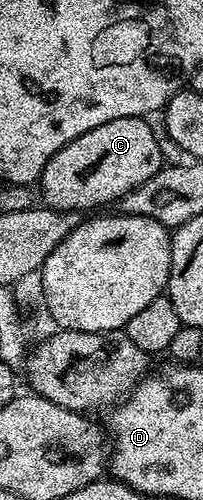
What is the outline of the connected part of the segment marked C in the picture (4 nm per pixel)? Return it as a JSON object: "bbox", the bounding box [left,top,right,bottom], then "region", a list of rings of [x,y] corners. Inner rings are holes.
{"bbox":[38,117,166,213],"region":[[[123,117],[122,119],[114,119],[110,123],[102,123],[102,127],[94,127],[94,131],[86,131],[86,135],[78,135],[78,139],[74,139],[70,143],[66,143],[66,147],[62,147],[62,151],[58,151],[50,159],[50,163],[46,163],[46,167],[42,171],[38,182],[38,190],[44,196],[43,204],[50,209],[59,209],[62,213],[80,213],[84,209],[94,209],[96,211],[99,205],[108,205],[119,202],[120,198],[125,197],[130,191],[134,191],[134,187],[138,187],[142,183],[146,183],[146,179],[150,179],[150,175],[154,175],[165,164],[166,158],[160,150],[160,141],[156,138],[154,130],[148,126],[149,122],[142,117]]]}

